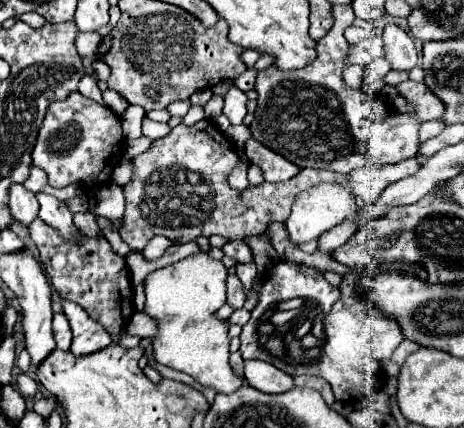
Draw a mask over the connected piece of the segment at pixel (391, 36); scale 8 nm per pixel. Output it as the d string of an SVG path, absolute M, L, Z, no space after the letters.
M386 25L384 29L384 59L390 63L396 71L410 71L416 67L416 49L406 31L402 31L398 25Z

